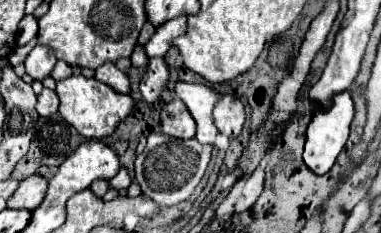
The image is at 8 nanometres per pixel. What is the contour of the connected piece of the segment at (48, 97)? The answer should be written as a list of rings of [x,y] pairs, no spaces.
[[[44,88],[42,94],[38,96],[38,104],[36,104],[36,112],[40,116],[50,116],[58,112],[58,94],[54,90]]]

